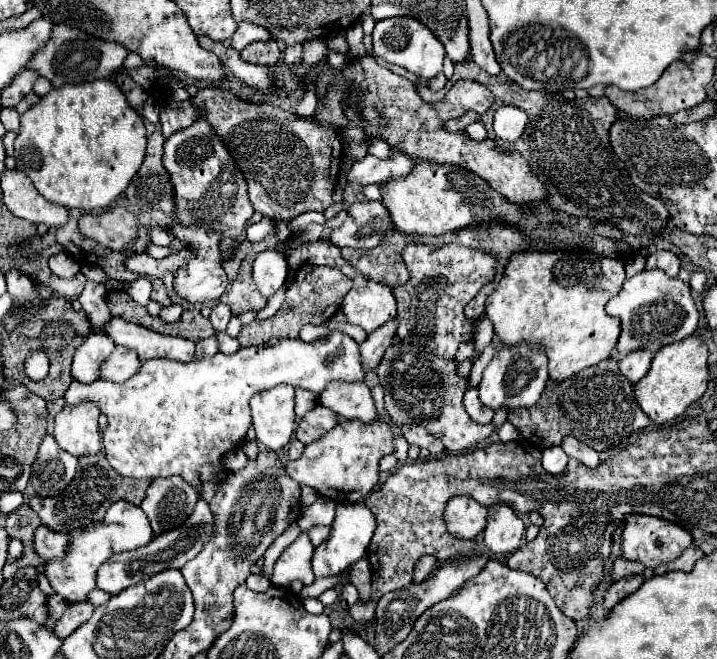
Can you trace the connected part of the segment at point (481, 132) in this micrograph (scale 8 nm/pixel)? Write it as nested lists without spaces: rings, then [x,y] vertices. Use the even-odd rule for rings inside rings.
[[[481,121],[471,123],[465,131],[468,136],[476,142],[481,142],[483,139],[487,139],[487,131],[485,131],[485,127],[483,127]]]

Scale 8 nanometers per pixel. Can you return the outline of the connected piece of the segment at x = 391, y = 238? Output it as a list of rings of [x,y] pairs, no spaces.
[[[391,229],[387,231],[379,247],[363,251],[361,257],[353,257],[349,263],[359,269],[365,277],[395,289],[403,285],[409,277],[407,265],[403,261],[403,249],[409,243],[415,243],[413,235],[403,235],[397,229]]]

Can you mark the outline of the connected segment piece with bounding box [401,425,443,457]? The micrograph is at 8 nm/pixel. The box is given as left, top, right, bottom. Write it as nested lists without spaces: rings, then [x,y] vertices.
[[[407,425],[407,427],[401,431],[401,435],[405,437],[410,446],[414,445],[427,449],[433,457],[435,457],[435,455],[439,455],[439,453],[443,451],[441,441],[439,441],[439,439],[435,439],[433,435],[429,435],[423,427],[417,427],[417,425]]]

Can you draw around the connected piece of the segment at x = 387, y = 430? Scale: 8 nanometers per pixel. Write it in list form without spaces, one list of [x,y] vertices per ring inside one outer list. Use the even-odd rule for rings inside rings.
[[[343,421],[327,437],[305,447],[303,455],[295,461],[289,461],[285,471],[301,485],[313,487],[319,495],[335,503],[355,503],[363,501],[371,489],[379,483],[377,463],[381,457],[391,453],[393,431],[391,425],[383,421],[363,423],[363,421]]]

